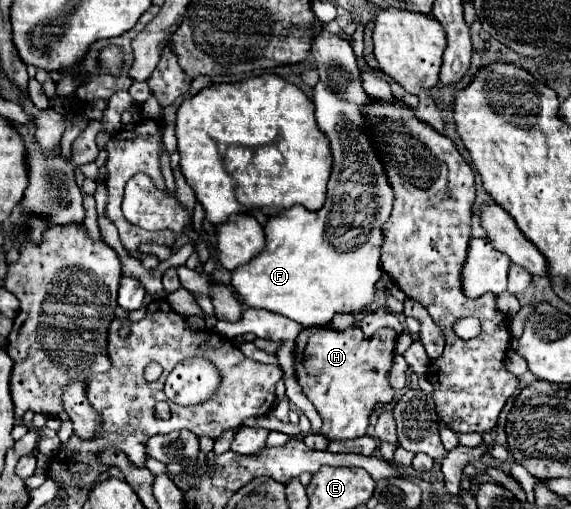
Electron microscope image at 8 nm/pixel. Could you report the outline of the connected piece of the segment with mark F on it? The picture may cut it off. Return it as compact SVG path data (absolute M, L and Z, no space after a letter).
M323 28L313 40L313 54L319 70L319 82L313 88L315 120L329 138L333 156L327 200L317 212L293 206L269 218L265 250L249 264L233 270L231 276L241 302L283 314L305 328L327 326L335 312L359 314L371 306L375 284L383 274L379 260L383 224L391 216L395 202L379 150L371 144L369 120L363 112L377 98L363 90L361 70L351 44Z

